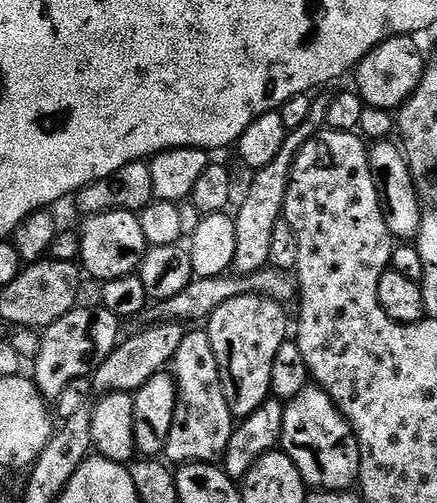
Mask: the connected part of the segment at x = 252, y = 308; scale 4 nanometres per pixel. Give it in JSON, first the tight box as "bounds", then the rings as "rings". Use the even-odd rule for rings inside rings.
{"bounds":[208,295,287,420],"rings":[[[263,295],[237,296],[220,304],[208,318],[212,341],[212,359],[222,378],[222,388],[228,397],[230,411],[239,420],[246,419],[272,392],[272,367],[282,344],[287,342],[286,311],[281,302]]]}

